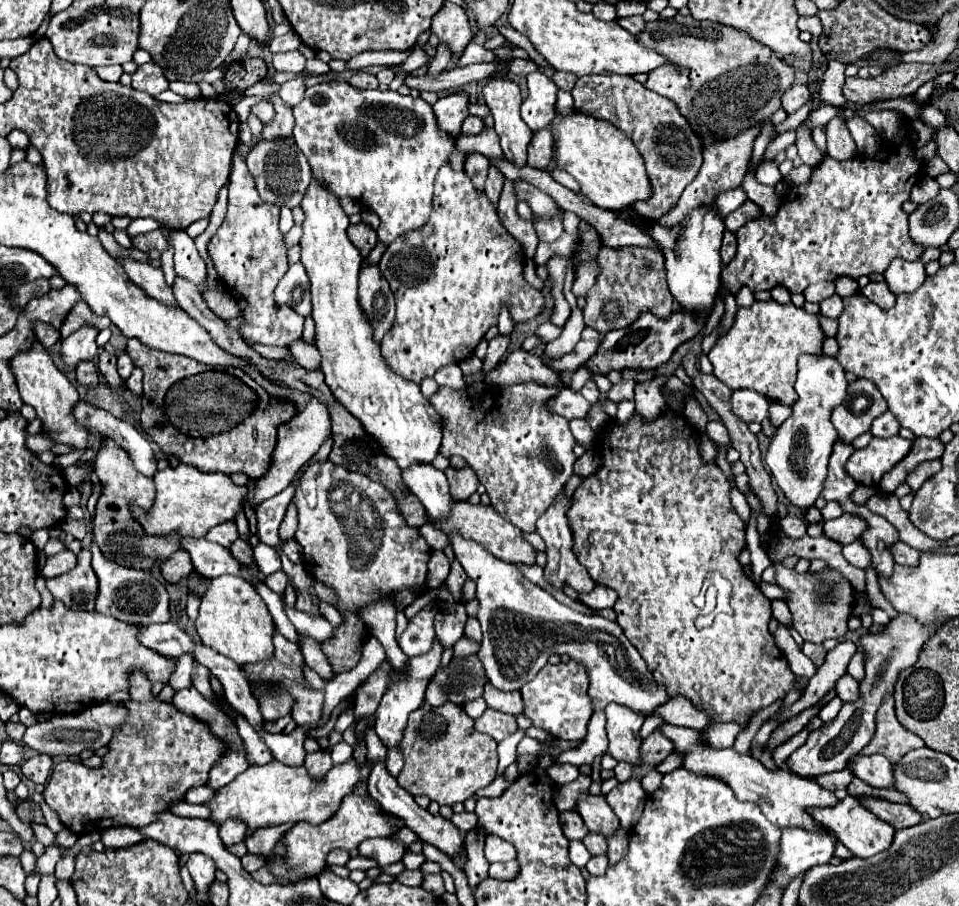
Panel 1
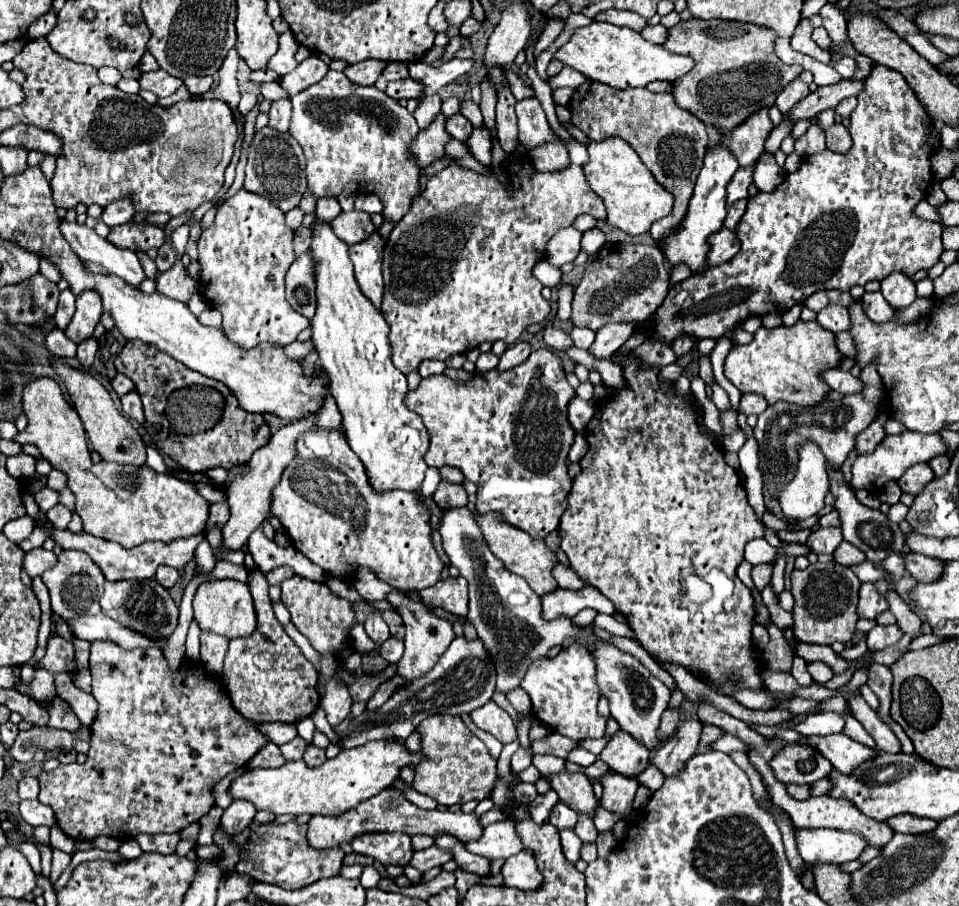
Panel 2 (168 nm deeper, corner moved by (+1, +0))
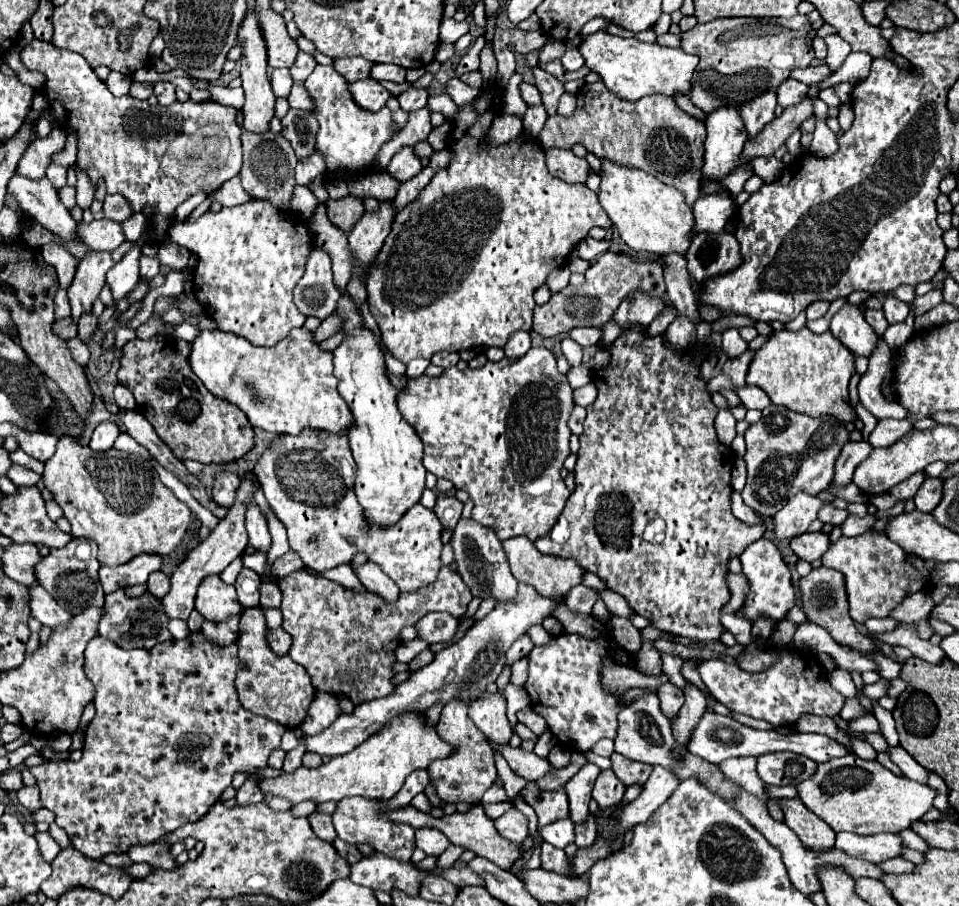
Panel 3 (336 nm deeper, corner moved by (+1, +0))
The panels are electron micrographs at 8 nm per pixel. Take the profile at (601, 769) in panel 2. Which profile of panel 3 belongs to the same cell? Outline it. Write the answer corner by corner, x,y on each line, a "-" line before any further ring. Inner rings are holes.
586,763
566,785
566,793
568,793
568,801
570,801
570,819
580,825
588,819
590,811
588,811
588,801
592,799
592,787
596,777
600,775
600,767

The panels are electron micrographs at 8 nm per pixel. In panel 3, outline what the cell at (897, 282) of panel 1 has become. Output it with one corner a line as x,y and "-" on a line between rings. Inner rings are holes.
884,295
882,303
884,303
882,309
884,309
884,315
886,315
888,323
900,323
900,321
904,321
904,319
908,317
908,313
910,313
910,305
904,303
904,301
900,301
900,299
894,297
894,295

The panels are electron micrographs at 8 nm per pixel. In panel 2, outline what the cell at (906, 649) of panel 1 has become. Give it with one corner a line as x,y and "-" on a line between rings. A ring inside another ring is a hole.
786,745
772,757
770,767
774,777
784,785
810,785
824,779
828,769
832,769
832,765
828,765
820,753
812,753
808,745

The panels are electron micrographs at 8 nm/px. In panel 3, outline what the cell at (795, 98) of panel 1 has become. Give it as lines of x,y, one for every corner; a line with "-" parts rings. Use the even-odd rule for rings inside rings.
786,79
780,87
778,87
778,105
780,107
790,107
800,103
806,95
808,95
808,85
796,81
796,79

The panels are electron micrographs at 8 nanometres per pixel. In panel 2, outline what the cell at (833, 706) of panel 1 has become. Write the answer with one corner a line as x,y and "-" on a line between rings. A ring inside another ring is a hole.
828,711
828,713
816,713
808,715
802,723
792,727
794,731
802,735
830,735
830,733
840,733
844,729
844,717
840,713

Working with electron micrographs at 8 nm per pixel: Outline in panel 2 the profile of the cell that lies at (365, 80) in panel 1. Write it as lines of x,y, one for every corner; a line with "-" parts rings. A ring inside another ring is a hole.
360,61
356,65
348,65
344,69
344,75
348,79
352,79
356,85
374,85
374,81
380,77
382,69
384,69
384,61

